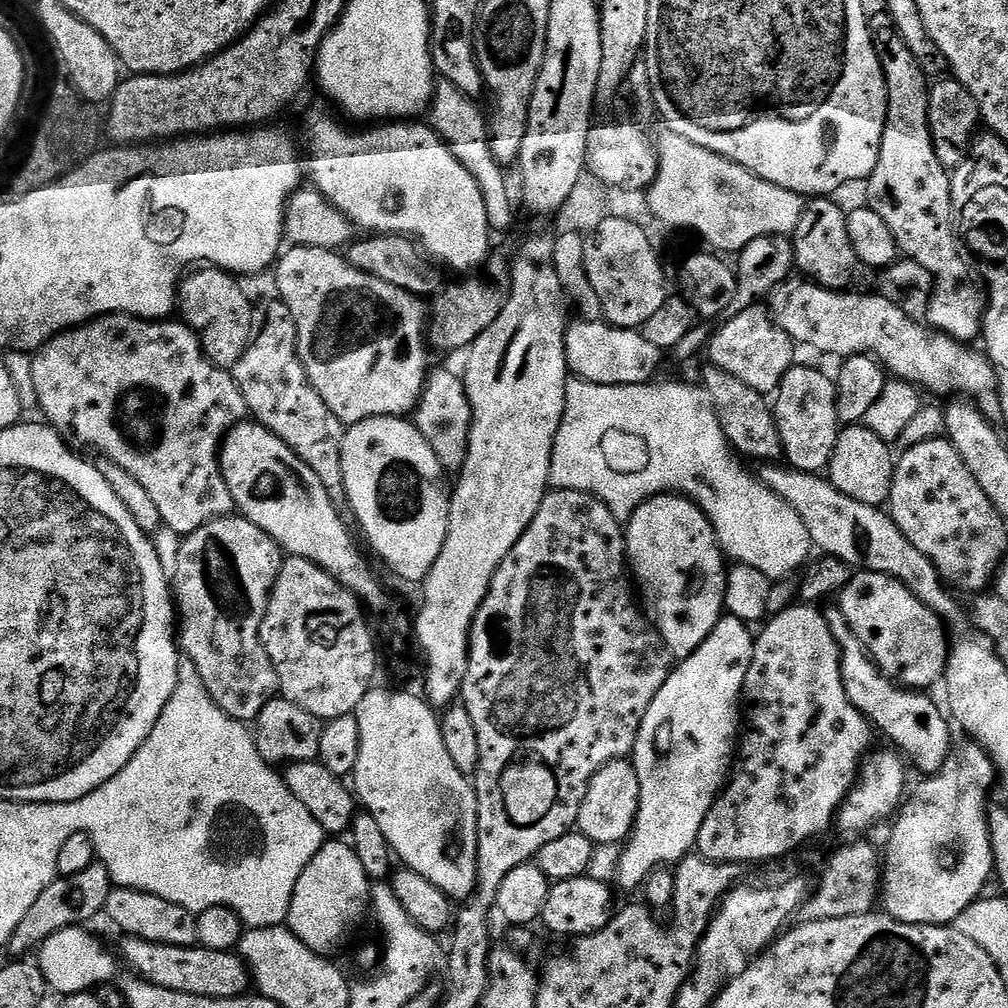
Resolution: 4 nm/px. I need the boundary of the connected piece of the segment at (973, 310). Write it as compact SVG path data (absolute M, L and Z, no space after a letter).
M883 10L877 12L877 16L873 15L870 20L872 45L876 48L878 62L882 66L888 105L878 154L878 166L874 166L866 181L868 187L866 204L874 210L874 214L882 217L882 222L886 222L886 226L890 226L890 234L894 234L899 255L903 259L918 262L918 266L922 266L922 270L926 270L926 274L932 276L932 291L927 297L927 300L929 299L927 323L935 331L943 332L945 336L950 336L961 344L971 345L981 339L984 330L986 296L981 285L962 262L960 251L956 249L956 239L952 236L952 203L950 202L952 178L949 169L944 168L942 162L938 162L938 154L934 154L928 117L930 77L924 73L922 66L918 66L918 58L910 54L910 46L902 42L888 13Z

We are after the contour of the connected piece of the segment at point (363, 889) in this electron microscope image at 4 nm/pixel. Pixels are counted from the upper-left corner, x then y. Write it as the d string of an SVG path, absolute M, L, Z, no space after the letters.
M340 838L329 839L310 858L310 866L302 870L302 878L294 886L286 927L312 952L332 954L328 952L342 947L348 935L363 922L364 915L369 915L369 887L362 858L358 858L351 843Z

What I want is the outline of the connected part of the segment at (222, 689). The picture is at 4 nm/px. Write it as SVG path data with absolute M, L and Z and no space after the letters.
M239 514L219 516L180 542L178 570L174 577L174 604L179 616L178 644L186 659L194 662L198 678L202 678L210 698L235 720L255 721L256 716L262 714L262 706L278 692L276 671L260 643L260 631L268 599L285 559L285 553L270 534Z

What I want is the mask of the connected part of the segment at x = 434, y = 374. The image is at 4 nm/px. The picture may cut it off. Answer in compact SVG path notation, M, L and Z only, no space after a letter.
M433 367L424 384L424 392L416 405L414 423L422 438L430 442L430 450L438 454L438 462L442 462L445 473L459 473L466 462L470 430L472 429L472 407L466 394L466 386L459 375L456 376L448 368Z

